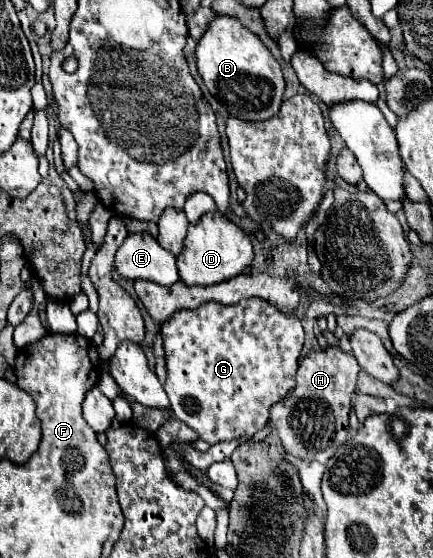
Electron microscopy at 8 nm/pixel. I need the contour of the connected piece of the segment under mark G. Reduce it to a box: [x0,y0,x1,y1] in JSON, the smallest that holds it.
[161,297,303,445]

